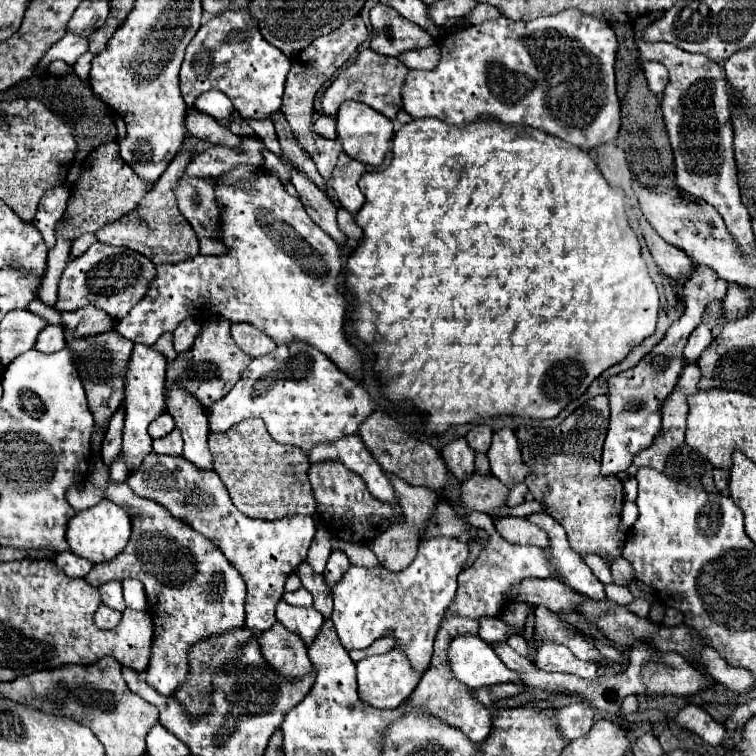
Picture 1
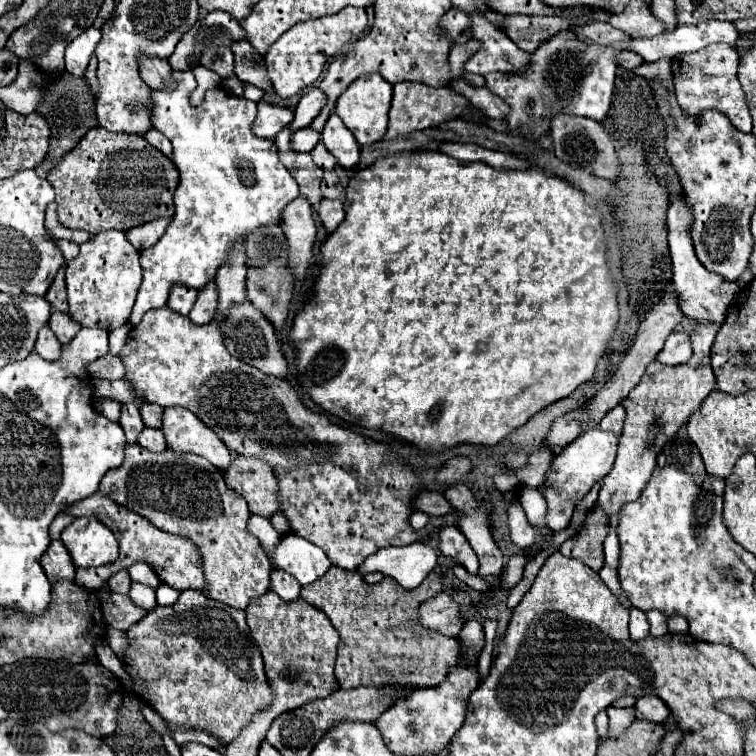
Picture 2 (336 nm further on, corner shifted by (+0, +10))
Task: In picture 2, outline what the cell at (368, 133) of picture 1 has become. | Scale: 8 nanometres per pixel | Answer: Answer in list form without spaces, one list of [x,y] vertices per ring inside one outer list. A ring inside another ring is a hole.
[[[366,74],[354,80],[344,94],[336,102],[336,114],[342,118],[344,126],[354,134],[360,146],[374,144],[382,140],[382,136],[388,130],[388,110],[392,102],[392,84],[386,82],[380,74]]]

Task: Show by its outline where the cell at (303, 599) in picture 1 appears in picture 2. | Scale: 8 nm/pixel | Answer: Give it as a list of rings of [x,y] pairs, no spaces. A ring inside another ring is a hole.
[[[414,542],[410,546],[400,548],[382,548],[358,568],[360,574],[382,572],[394,578],[404,588],[416,588],[436,566],[436,550],[422,542]]]

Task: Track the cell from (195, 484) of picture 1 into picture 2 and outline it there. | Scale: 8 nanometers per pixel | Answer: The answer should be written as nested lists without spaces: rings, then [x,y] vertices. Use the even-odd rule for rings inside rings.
[[[132,444],[126,450],[124,464],[116,470],[110,470],[102,478],[98,492],[110,496],[120,506],[144,516],[156,528],[192,540],[198,546],[198,554],[202,560],[200,568],[204,572],[204,578],[208,580],[208,594],[206,594],[208,598],[224,602],[232,608],[246,610],[252,598],[258,598],[258,594],[266,594],[270,590],[272,566],[260,542],[246,528],[250,518],[248,504],[240,494],[236,494],[234,490],[226,486],[222,472],[218,472],[218,468],[214,468],[206,458],[200,458],[196,454],[178,454],[170,448],[156,454],[156,452],[144,450],[138,444]]]

